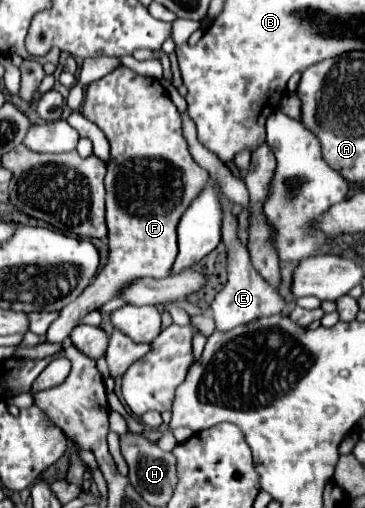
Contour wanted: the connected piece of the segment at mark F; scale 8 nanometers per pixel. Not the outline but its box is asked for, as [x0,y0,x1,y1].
[45,65,209,345]

